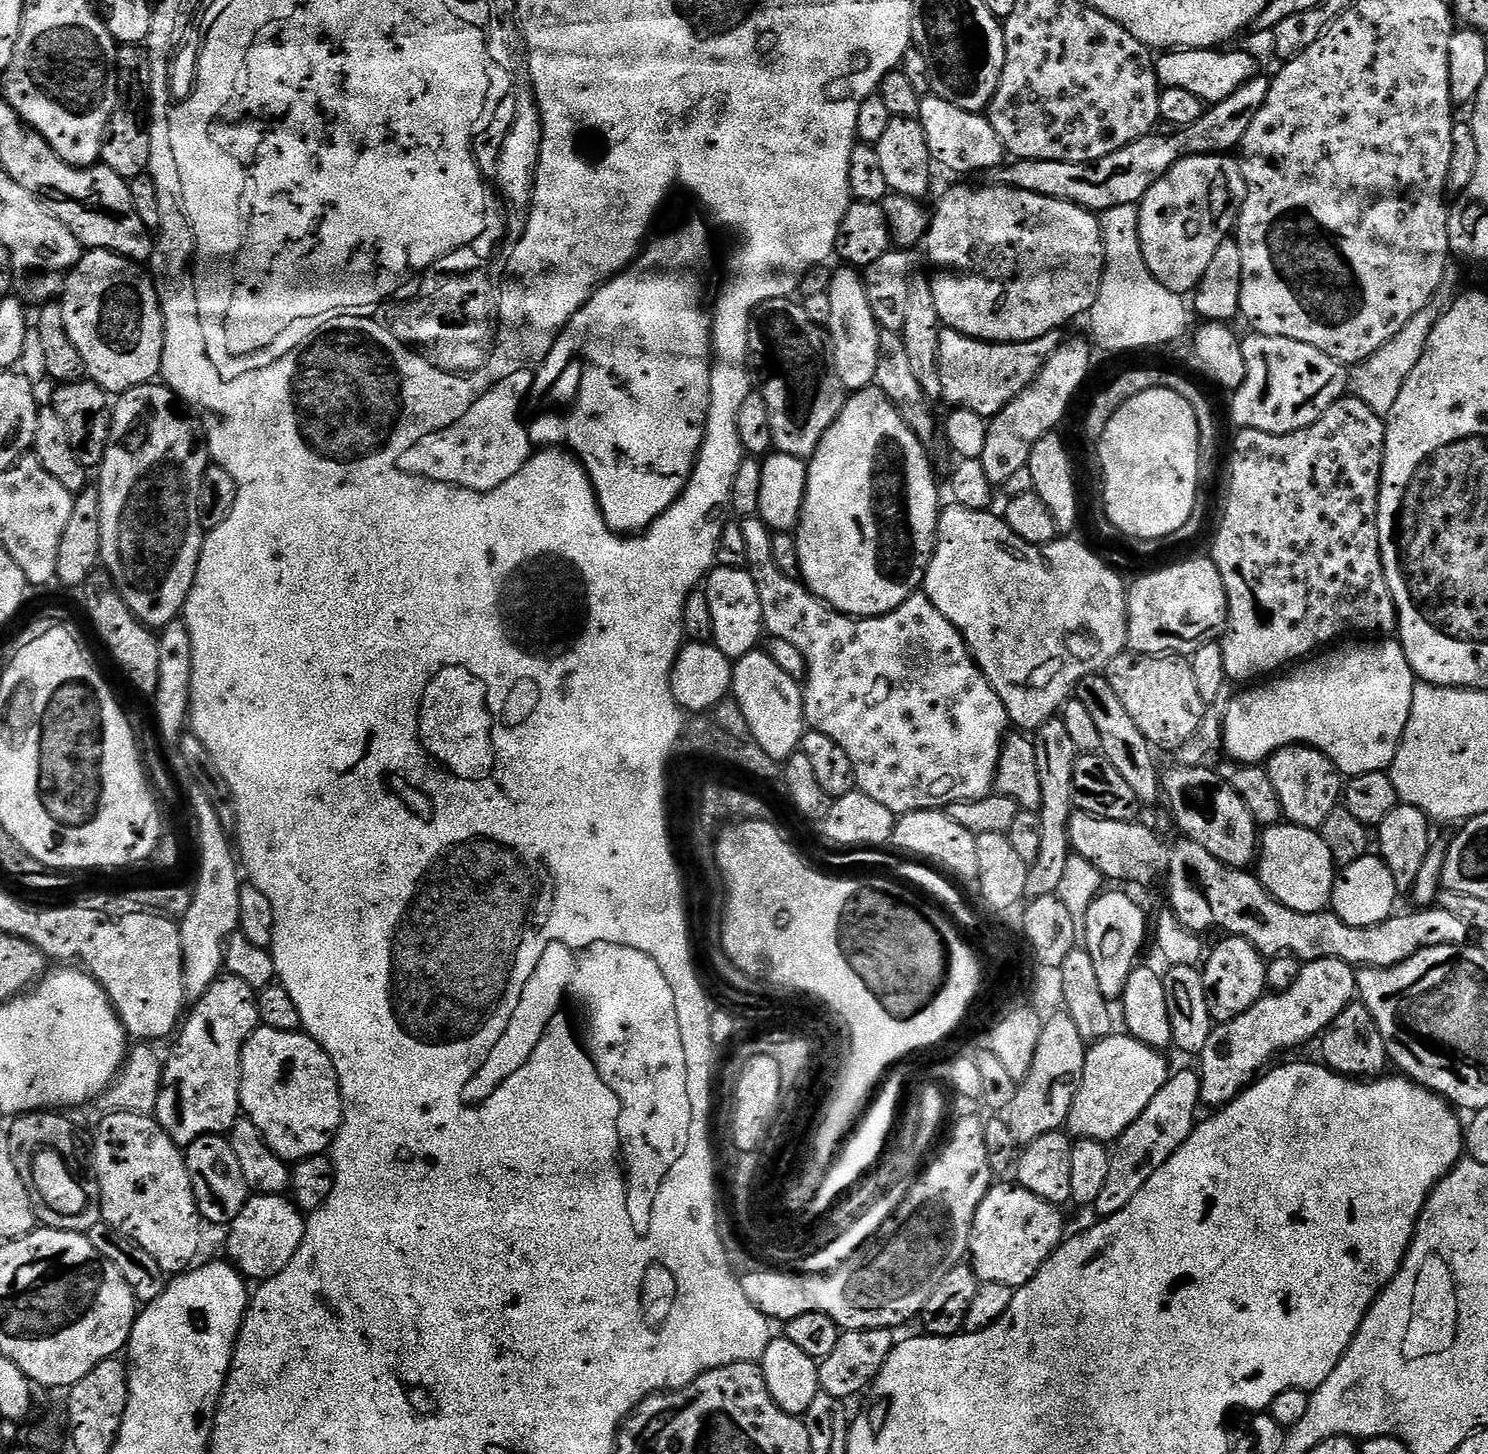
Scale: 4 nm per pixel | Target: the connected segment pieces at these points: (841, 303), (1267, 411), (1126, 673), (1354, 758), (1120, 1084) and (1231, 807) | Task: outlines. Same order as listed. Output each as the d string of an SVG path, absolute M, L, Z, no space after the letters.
M851 266L837 267L830 278L827 294L830 298L830 322L826 335L830 341L832 366L849 393L871 388L876 383L882 329L876 323L874 310L870 310L864 277Z
M1248 334L1240 345L1242 358L1246 358L1246 378L1242 386L1231 393L1232 420L1237 429L1262 430L1266 434L1302 430L1318 422L1318 418L1349 391L1349 369L1322 350L1306 346L1306 342Z
M1123 651L1108 664L1106 675L1110 686L1122 698L1130 718L1151 742L1153 749L1175 750L1196 735L1206 711L1202 694L1194 683L1194 670L1187 659L1179 656L1137 656Z
M1399 639L1377 640L1380 640L1377 644L1345 643L1321 651L1297 663L1279 678L1257 683L1244 690L1249 692L1244 692L1241 696L1233 695L1226 704L1223 751L1227 755L1229 752L1232 755L1229 757L1241 766L1260 766L1280 748L1307 746L1323 752L1331 759L1337 772L1348 778L1391 769L1392 759L1396 756L1400 739L1406 730L1406 722L1410 718L1418 678L1412 672Z
M1113 1034L1104 1040L1095 1041L1088 1048L1084 1077L1068 1115L1067 1131L1076 1138L1115 1141L1136 1121L1138 1114L1142 1114L1142 1110L1150 1106L1150 1098L1154 1098L1154 1094L1158 1094L1158 1090L1162 1090L1162 1086L1168 1081L1170 1067L1168 1068L1168 1060L1164 1056L1167 1055L1163 1051L1146 1046L1141 1040L1135 1040L1127 1034Z
M1185 764L1175 767L1163 769L1162 784L1167 795L1168 792L1172 795L1172 808L1184 831L1181 833L1202 846L1206 854L1214 854L1227 868L1247 869L1248 863L1258 856L1258 825L1250 806L1246 806L1238 790L1223 780L1215 767L1191 768Z

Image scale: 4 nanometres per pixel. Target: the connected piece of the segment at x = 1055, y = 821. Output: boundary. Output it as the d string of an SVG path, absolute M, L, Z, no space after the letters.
M1060 718L1048 720L1037 728L1034 743L1038 754L1038 782L1042 786L1042 802L1038 809L1042 818L1042 847L1038 849L1038 858L1034 858L1026 878L1026 890L1032 898L1056 895L1066 871L1066 862L1073 855L1070 822L1074 811L1074 762L1078 755L1074 741Z

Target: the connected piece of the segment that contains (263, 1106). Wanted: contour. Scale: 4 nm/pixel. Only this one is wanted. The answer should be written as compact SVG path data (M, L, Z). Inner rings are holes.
M263 1026L256 1029L244 1047L240 1106L243 1115L262 1130L274 1154L289 1162L325 1155L336 1141L344 1122L344 1099L340 1096L340 1079L334 1062L327 1050L303 1031L287 1032Z

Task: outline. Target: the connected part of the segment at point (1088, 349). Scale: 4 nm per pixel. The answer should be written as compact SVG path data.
M1065 339L1060 348L1050 354L1042 370L1026 386L1026 390L1022 390L1022 394L1015 396L1001 412L988 420L986 446L979 460L986 470L986 478L990 478L993 486L1003 486L1017 470L1027 468L1034 446L1038 446L1043 436L1051 436L1059 429L1056 427L1063 422L1072 399L1079 394L1080 387L1092 368L1094 348L1085 340Z

